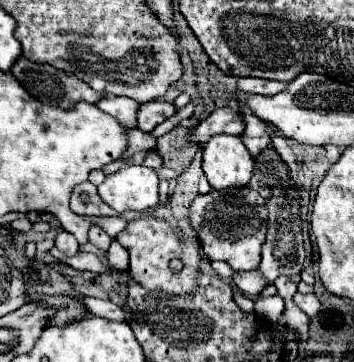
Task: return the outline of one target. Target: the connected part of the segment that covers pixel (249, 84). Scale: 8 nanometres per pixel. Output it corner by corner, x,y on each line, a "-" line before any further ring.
240,77
238,79
238,87
236,87
236,91
240,93
240,95
262,95
262,97
266,97
266,95
276,95
276,93
280,93
280,91
284,91
284,87
286,87
288,83
280,83
280,81
268,81
268,79
246,79
246,77

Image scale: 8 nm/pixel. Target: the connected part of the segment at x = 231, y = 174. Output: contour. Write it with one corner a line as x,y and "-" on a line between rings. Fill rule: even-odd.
216,135
204,145
202,169
214,191
248,187
254,161
240,137

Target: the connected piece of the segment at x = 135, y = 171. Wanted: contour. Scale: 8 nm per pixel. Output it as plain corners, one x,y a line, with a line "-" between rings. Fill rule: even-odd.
142,165
122,167
98,187
102,201
116,211
144,211
158,205
158,175

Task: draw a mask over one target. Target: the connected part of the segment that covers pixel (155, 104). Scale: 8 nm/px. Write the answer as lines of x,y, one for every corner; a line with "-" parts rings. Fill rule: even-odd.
150,101
140,105
138,111
138,127
144,129
146,133
154,131
156,125
164,123
166,119
170,119
172,115
176,115
178,107
174,103
166,103
166,101

